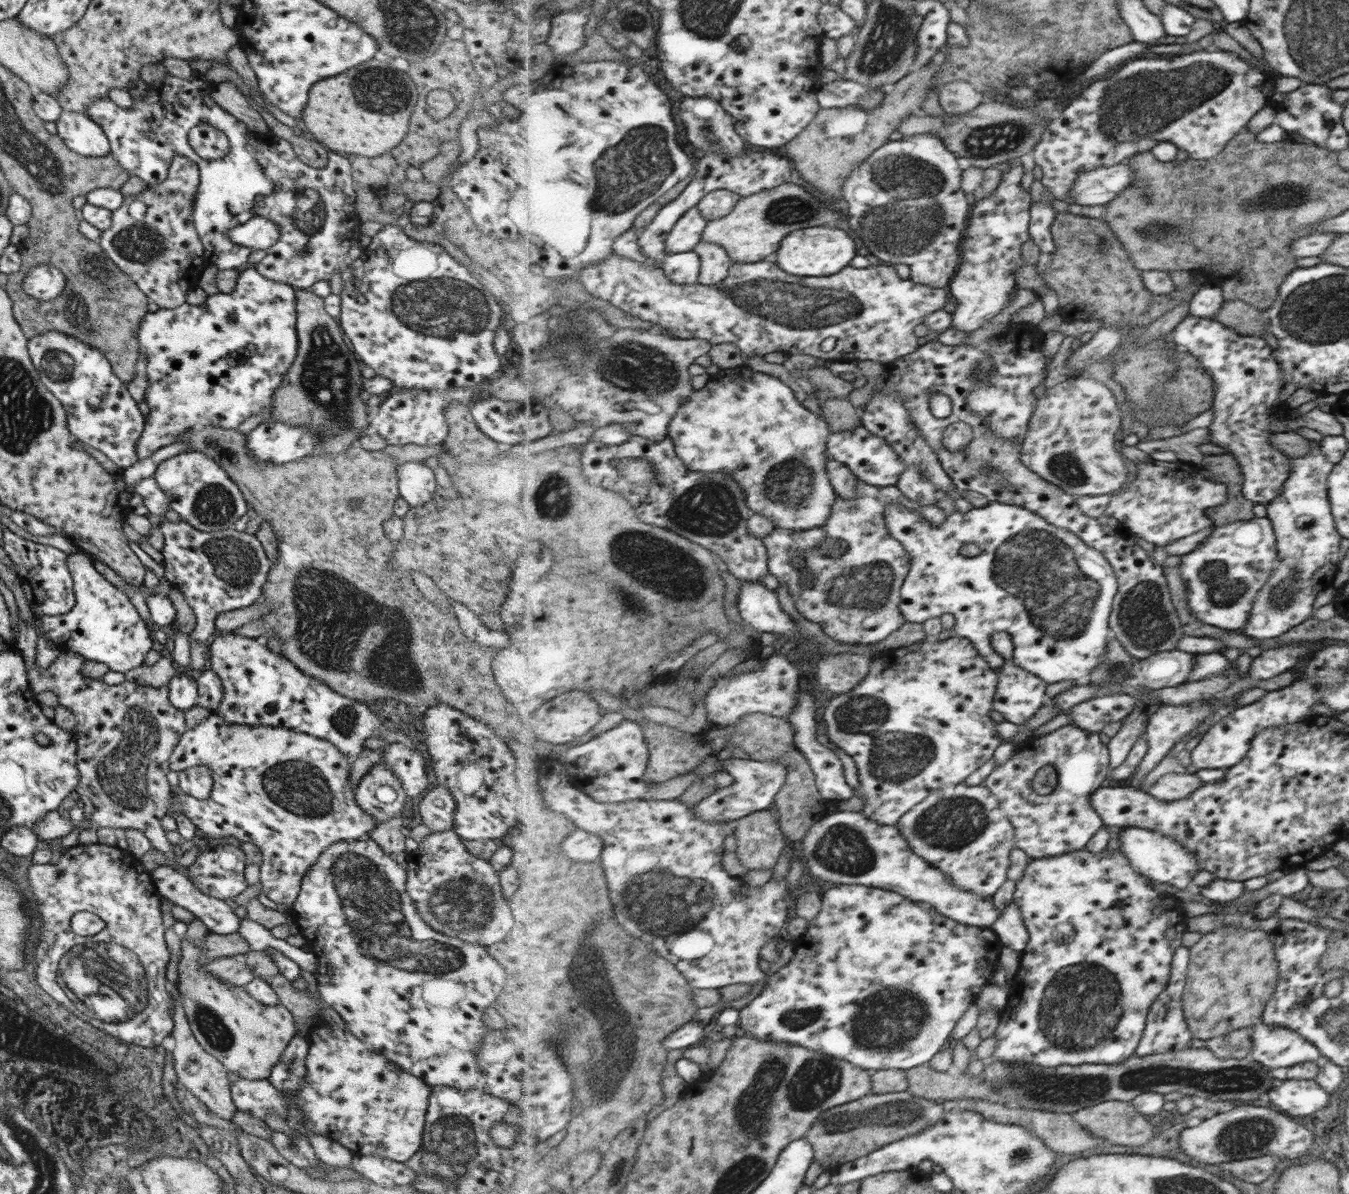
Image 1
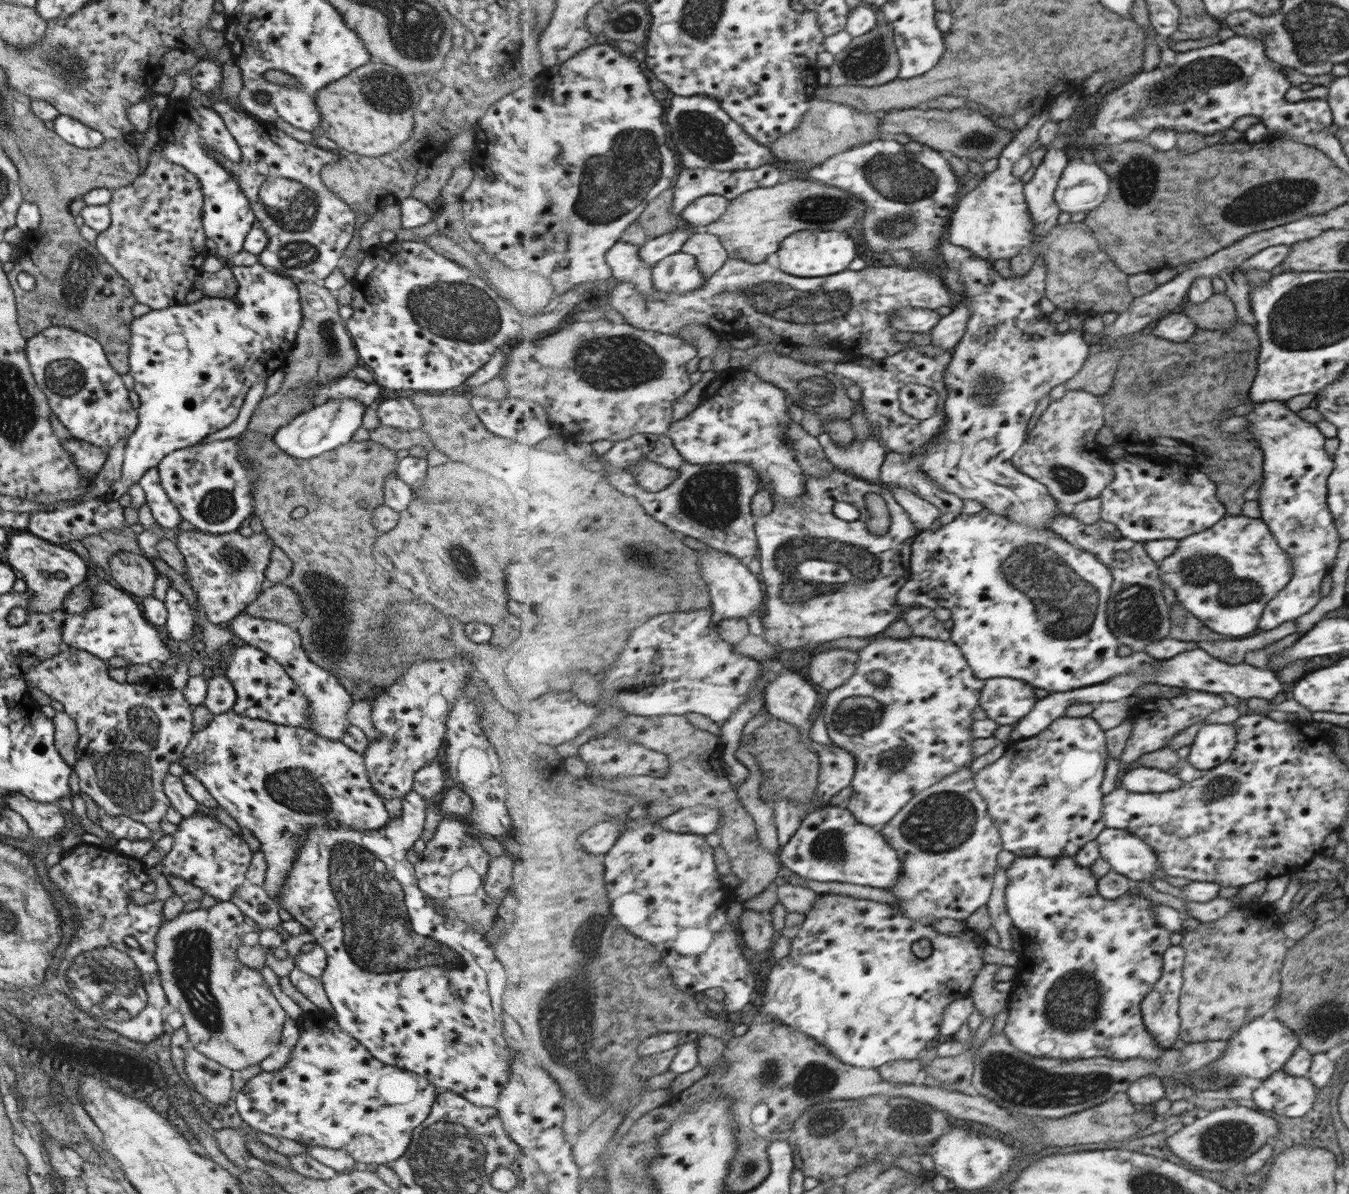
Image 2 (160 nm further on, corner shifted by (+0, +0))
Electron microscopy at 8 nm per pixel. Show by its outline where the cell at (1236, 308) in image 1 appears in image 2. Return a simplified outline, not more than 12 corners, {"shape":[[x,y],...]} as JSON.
{"shape":[[1224,293],[1205,302],[1183,302],[1175,312],[1196,328],[1228,329],[1237,322]]}

